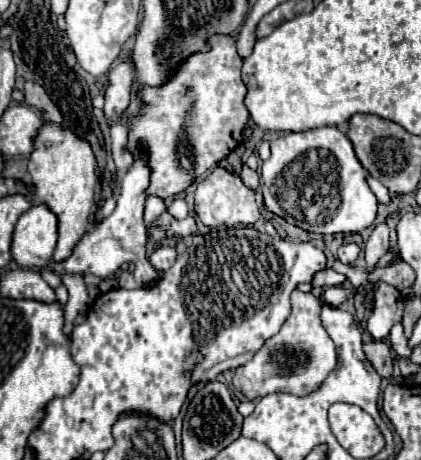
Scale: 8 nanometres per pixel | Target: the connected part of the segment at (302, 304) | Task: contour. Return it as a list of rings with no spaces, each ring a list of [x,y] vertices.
[[[293,290],[291,294],[291,316],[281,326],[279,334],[269,338],[265,346],[243,366],[235,370],[233,386],[243,392],[249,400],[255,400],[265,394],[273,392],[289,392],[295,396],[305,396],[319,388],[319,384],[327,378],[327,374],[335,368],[333,352],[335,344],[331,342],[329,334],[321,326],[319,310],[321,302],[311,292]]]

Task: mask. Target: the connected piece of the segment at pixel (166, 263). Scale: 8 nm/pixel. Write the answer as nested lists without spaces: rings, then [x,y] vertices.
[[[161,246],[161,248],[157,248],[157,250],[149,256],[153,268],[155,268],[155,270],[161,270],[161,272],[169,270],[169,268],[173,266],[175,258],[177,258],[177,250],[171,248],[171,246]]]

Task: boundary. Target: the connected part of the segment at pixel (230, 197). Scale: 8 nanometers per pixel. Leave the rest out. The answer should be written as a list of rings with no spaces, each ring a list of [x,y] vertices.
[[[213,168],[211,174],[197,184],[195,214],[205,226],[211,228],[233,228],[243,224],[249,226],[261,218],[257,202],[255,202],[255,192],[251,188],[247,188],[237,174],[233,174],[225,168]]]

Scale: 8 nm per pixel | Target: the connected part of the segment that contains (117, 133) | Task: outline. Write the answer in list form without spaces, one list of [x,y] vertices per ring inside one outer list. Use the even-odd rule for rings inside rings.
[[[113,124],[110,128],[111,135],[111,154],[115,168],[119,172],[125,172],[131,168],[134,158],[128,147],[128,126],[126,124]]]

